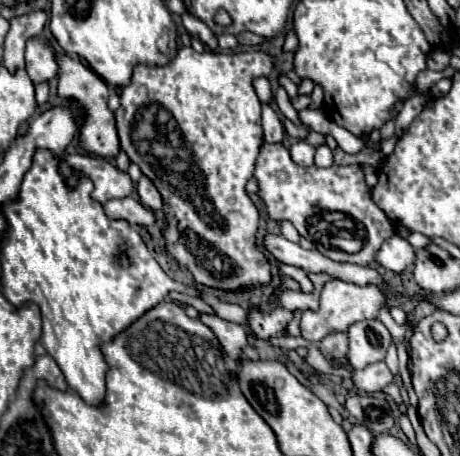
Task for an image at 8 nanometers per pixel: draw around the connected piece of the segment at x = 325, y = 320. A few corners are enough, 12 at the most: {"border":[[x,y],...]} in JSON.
{"border":[[340,279],[300,319],[306,341],[378,319],[384,291]]}

